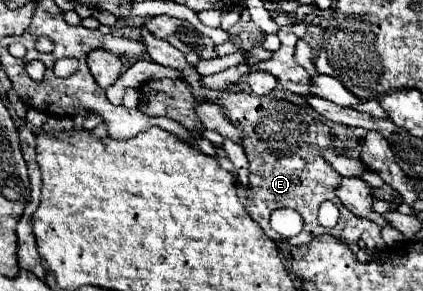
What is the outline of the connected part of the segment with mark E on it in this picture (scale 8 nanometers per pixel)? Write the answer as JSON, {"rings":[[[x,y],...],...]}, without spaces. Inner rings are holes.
{"rings":[[[142,28],[142,40],[148,44],[148,56],[156,64],[178,70],[182,74],[182,80],[186,80],[186,84],[190,84],[190,90],[194,92],[194,96],[204,96],[208,102],[220,104],[224,108],[226,118],[236,128],[242,128],[242,132],[244,132],[242,148],[250,162],[250,168],[248,168],[250,188],[244,188],[242,202],[244,202],[248,214],[258,224],[262,224],[262,230],[268,236],[272,236],[276,242],[286,242],[290,246],[302,246],[302,244],[310,244],[310,240],[316,238],[318,234],[330,232],[348,248],[356,246],[360,240],[366,244],[366,248],[370,252],[380,252],[386,246],[380,236],[380,228],[366,218],[354,216],[348,208],[342,208],[340,220],[334,228],[328,230],[328,228],[322,228],[316,224],[318,206],[324,200],[332,200],[338,204],[338,196],[336,196],[334,188],[338,188],[338,180],[342,180],[342,176],[324,160],[322,152],[332,150],[338,156],[346,156],[348,148],[344,148],[338,142],[338,138],[330,132],[330,128],[322,120],[316,118],[318,114],[314,112],[314,108],[310,104],[300,106],[300,104],[292,104],[282,98],[256,96],[256,94],[248,94],[248,92],[210,92],[210,88],[202,88],[204,78],[196,72],[196,68],[184,58],[184,54],[180,50],[166,44],[164,40],[152,36],[146,28]],[[276,208],[298,210],[304,220],[304,232],[300,232],[298,236],[288,238],[288,240],[274,236],[274,232],[270,232],[272,230],[270,214]]]}

